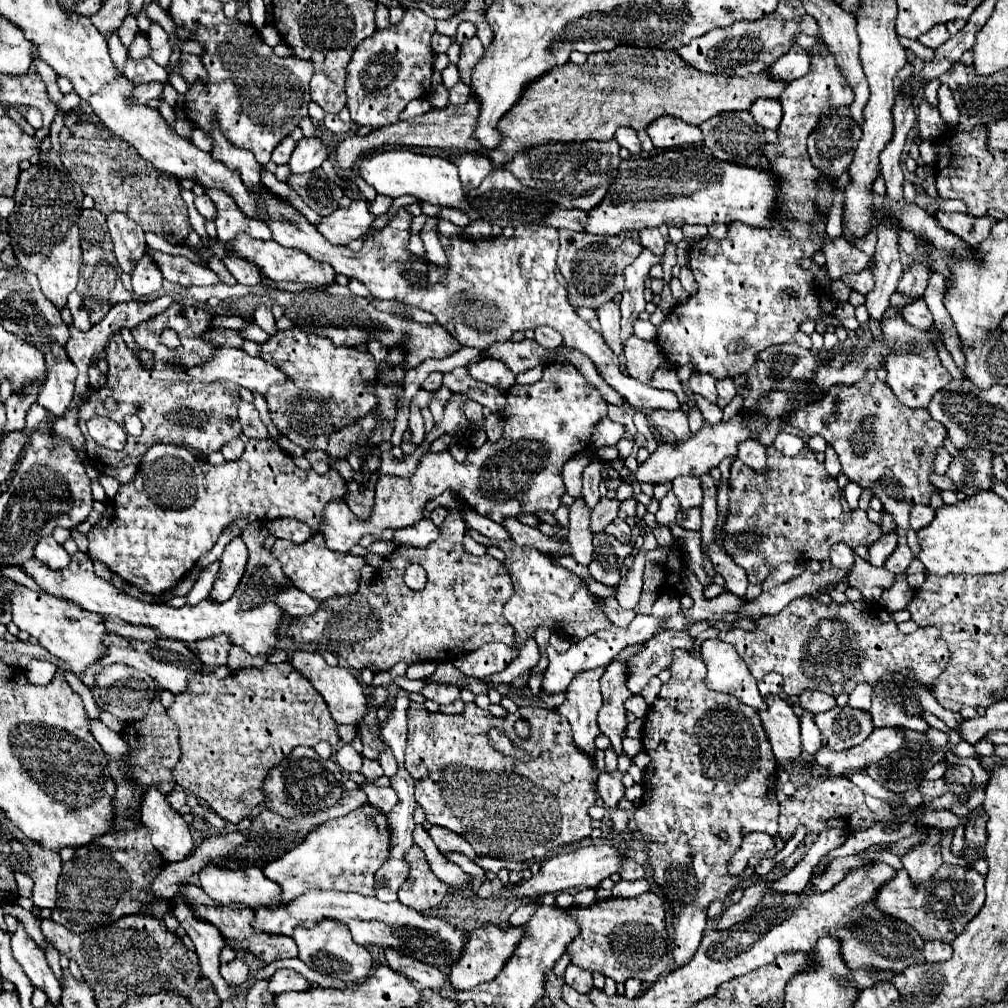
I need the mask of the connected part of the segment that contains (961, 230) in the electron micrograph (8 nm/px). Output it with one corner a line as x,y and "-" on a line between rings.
935,213
937,221
951,233
959,235
965,243
969,245
979,245
981,241
985,241
993,229
993,225
997,223
997,219
985,215
985,217
973,217
969,213

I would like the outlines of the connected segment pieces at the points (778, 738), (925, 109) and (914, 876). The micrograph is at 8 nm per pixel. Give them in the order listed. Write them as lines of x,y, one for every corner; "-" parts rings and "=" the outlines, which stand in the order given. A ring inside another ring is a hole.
767,695
765,701
767,709
759,711
759,717
771,741
775,759
783,769
795,767
801,757
799,717
793,713
791,705
777,695
=
925,99
919,101
917,121
919,121
919,135
921,135
921,139
935,139
935,137
945,133
945,123
943,123
939,111
933,109
=
931,831
931,839
927,841
927,845
923,843
917,849
911,849
907,855
903,855
901,863
907,869
913,885
923,885
925,881
931,881
931,877
943,863
937,833

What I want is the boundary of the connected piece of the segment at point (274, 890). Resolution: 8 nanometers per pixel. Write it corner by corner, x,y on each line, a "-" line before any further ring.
209,865
207,869
201,869
199,881
201,889
221,905
243,903
251,909
283,905
283,901
279,901
279,885
267,879
257,867
247,871
229,871

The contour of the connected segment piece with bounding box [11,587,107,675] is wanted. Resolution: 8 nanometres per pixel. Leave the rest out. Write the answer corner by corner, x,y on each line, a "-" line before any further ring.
25,587
11,597
11,611
13,623
21,631
27,631
31,637
35,637
59,661
71,665
71,671
75,675
83,675
87,667
91,667
93,663
101,661
107,655
107,645
103,643
105,625
101,615
87,613
77,605
57,599
45,591
35,593

